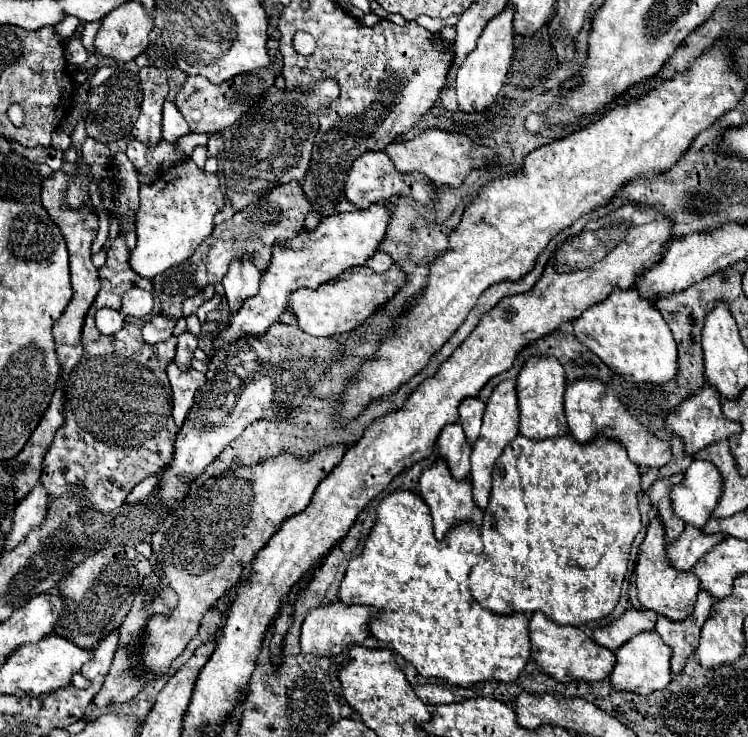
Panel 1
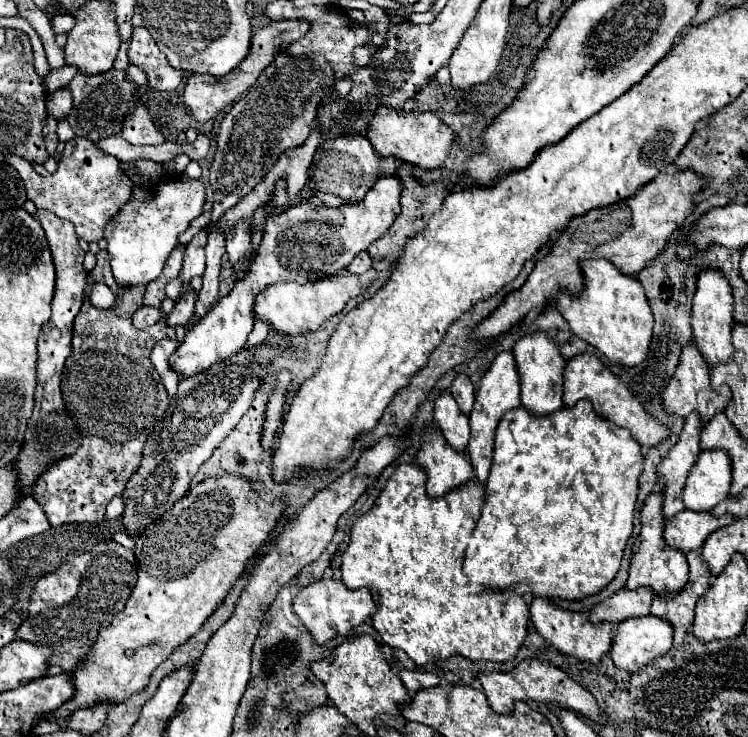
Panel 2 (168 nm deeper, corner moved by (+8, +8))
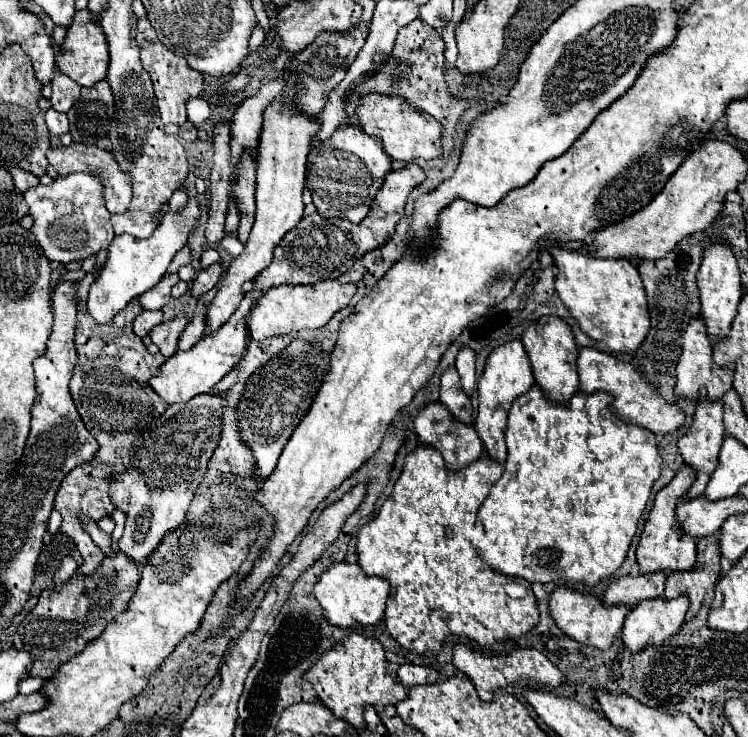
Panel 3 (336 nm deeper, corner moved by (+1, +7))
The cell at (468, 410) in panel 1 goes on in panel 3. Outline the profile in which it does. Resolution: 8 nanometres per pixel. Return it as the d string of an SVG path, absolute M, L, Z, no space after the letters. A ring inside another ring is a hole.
M469 347L459 349L455 367L457 367L459 375L461 375L463 391L465 391L467 395L471 395L473 389L475 389L475 385L477 385L477 379L475 379L475 351L469 349Z

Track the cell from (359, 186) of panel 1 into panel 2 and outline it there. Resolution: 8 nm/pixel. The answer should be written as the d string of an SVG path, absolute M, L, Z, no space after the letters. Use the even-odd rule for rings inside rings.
M348 136L348 138L338 138L338 140L332 140L332 142L324 142L318 150L316 150L316 156L314 156L314 164L310 166L310 188L314 190L314 194L326 204L326 206L332 206L332 208L336 208L336 206L340 206L340 204L356 204L356 202L360 202L362 198L364 198L364 194L376 184L376 181L382 177L382 176L391 176L391 175L385 175L383 172L383 166L387 162L387 160L393 160L395 157L388 157L388 158L382 158L378 156L376 151L370 146L370 142L368 142L368 138L366 136Z

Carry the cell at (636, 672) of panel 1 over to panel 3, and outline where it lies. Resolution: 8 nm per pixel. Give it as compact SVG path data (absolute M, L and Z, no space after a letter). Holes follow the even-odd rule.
M657 597L655 601L641 601L625 617L621 639L627 649L639 653L645 645L661 645L667 637L679 631L689 609L687 597L667 601Z

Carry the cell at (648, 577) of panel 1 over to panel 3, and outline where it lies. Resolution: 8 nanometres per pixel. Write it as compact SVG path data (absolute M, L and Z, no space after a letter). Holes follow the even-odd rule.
M681 465L677 475L673 477L673 481L655 495L653 509L651 509L647 521L645 521L645 529L641 533L641 541L639 541L639 547L637 547L637 563L639 563L641 573L687 571L695 565L697 539L695 537L685 537L685 533L679 529L679 523L677 523L677 517L675 517L677 501L689 491L693 481L695 481L693 467Z

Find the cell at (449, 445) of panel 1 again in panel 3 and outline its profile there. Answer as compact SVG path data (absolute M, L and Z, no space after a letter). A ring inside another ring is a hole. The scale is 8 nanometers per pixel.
M455 367L441 375L441 395L439 401L451 411L451 415L463 423L471 423L471 401L459 385L459 373Z

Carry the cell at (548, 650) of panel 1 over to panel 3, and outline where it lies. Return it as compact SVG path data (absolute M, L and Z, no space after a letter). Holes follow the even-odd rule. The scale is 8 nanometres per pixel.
M557 587L551 593L549 609L551 609L551 615L553 615L555 623L559 625L559 629L563 629L563 633L567 633L577 643L591 645L591 647L597 647L597 649L609 649L611 647L613 639L621 633L625 615L629 611L629 609L623 609L621 605L607 607L597 597L593 597L589 593L579 593L571 587Z

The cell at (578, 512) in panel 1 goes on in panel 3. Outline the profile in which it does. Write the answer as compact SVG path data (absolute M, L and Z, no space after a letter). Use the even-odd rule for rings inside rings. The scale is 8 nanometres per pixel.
M533 385L527 393L519 395L509 411L509 423L505 429L505 439L507 439L507 461L505 461L505 473L501 475L501 479L491 487L487 499L483 501L483 505L479 507L477 513L477 523L475 523L475 535L473 535L473 545L479 549L483 561L493 567L499 569L505 575L511 577L521 577L527 579L529 583L549 583L549 581L581 581L585 585L595 585L599 583L603 577L609 577L615 573L615 569L623 563L627 549L631 545L631 539L635 535L637 529L637 521L647 505L647 499L651 495L651 487L653 483L659 479L661 475L661 455L657 449L657 441L655 435L649 429L641 429L639 425L627 425L621 419L617 419L613 415L613 411L609 409L609 401L611 395L609 393L583 393L577 391L571 397L571 403L549 403L549 399L543 395L543 391Z

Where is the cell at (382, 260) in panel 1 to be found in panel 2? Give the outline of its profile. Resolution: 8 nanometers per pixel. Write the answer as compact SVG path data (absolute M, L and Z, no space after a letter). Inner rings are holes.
M360 252L354 260L352 260L352 264L348 266L348 272L352 272L352 274L362 274L362 272L366 272L372 264L370 264L370 256L366 254L366 252Z

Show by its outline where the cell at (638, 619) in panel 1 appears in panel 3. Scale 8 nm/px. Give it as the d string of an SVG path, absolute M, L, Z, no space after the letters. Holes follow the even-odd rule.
M643 573L637 577L619 577L613 579L603 595L605 605L625 605L625 607L635 607L643 599L653 599L663 595L665 587L665 577L667 573Z

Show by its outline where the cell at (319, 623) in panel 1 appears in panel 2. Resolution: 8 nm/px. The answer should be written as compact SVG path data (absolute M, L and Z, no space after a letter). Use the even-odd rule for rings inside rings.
M328 578L302 588L300 594L294 598L294 612L312 634L312 640L316 644L324 644L330 638L350 634L352 628L356 628L376 612L376 604L372 600L372 594L366 588L348 590L340 580Z

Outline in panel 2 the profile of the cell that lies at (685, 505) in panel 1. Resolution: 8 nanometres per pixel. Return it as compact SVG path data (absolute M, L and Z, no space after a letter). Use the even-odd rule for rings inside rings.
M718 450L700 452L682 492L684 508L696 512L712 510L728 496L730 482L732 468L728 464L728 454Z

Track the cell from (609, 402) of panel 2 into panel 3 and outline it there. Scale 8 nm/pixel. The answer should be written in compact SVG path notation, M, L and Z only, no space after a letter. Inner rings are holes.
M583 347L579 351L579 359L577 359L577 367L579 367L579 381L581 381L581 391L585 393L593 393L593 391L607 391L613 395L613 411L623 417L627 423L635 423L641 425L649 431L657 433L673 433L675 429L679 429L685 423L685 413L681 411L679 405L665 401L657 389L651 389L651 385L647 385L647 381L643 381L643 377L639 377L639 371L631 365L625 363L609 353L597 351L593 347Z

